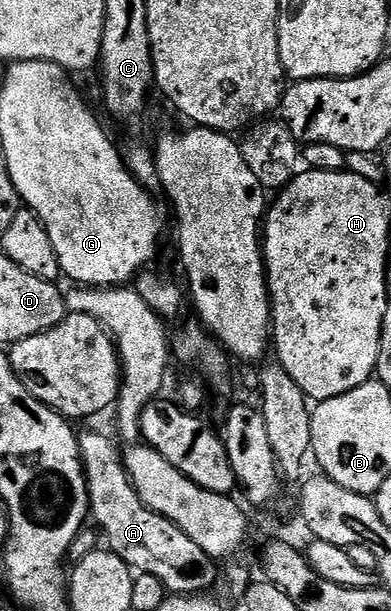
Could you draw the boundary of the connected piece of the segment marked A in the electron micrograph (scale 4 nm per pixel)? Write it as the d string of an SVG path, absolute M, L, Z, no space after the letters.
M103 433L78 434L79 450L83 460L83 470L87 476L87 490L89 491L89 503L91 504L90 520L97 526L98 532L105 538L106 548L110 549L125 562L136 574L144 573L153 575L153 579L161 579L171 595L195 595L200 591L207 591L215 581L216 558L205 555L181 527L169 523L161 515L157 515L145 503L141 503L141 495L133 487L131 477L127 474L127 468L123 462L123 453Z

